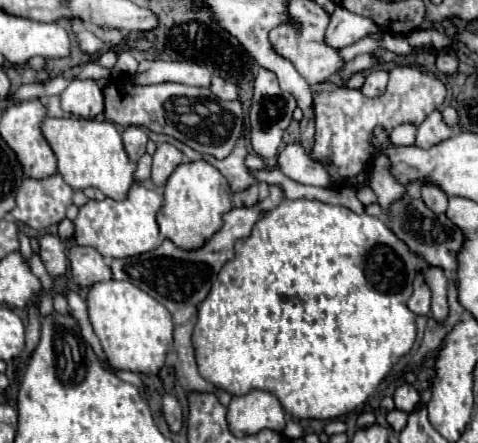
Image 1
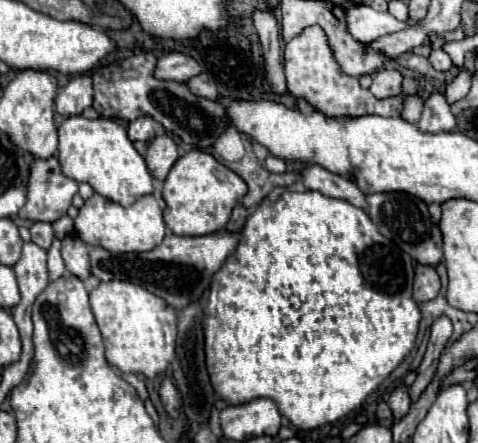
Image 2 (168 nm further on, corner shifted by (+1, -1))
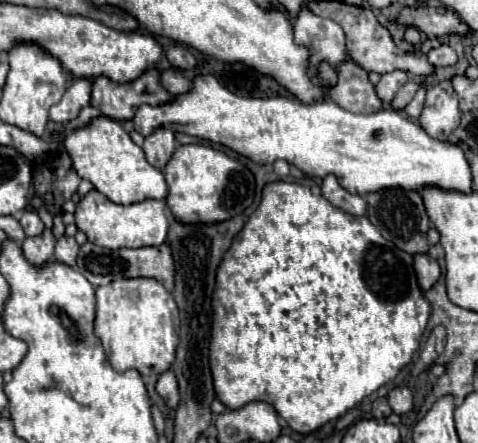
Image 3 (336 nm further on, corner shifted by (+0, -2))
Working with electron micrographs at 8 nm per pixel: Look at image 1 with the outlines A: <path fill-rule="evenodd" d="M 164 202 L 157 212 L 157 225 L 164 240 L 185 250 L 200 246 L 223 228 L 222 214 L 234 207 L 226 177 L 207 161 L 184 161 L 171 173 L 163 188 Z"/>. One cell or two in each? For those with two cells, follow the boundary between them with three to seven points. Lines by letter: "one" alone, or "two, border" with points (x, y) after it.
A: one

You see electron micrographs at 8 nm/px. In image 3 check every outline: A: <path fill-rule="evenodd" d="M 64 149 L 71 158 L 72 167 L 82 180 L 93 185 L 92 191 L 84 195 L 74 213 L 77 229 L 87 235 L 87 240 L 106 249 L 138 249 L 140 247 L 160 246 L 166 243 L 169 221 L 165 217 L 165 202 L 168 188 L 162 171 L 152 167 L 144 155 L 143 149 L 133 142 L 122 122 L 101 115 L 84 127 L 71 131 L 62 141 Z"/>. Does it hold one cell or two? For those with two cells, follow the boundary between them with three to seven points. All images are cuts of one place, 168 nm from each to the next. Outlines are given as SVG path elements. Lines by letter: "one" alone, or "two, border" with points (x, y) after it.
A: two, border (94, 188), (119, 204), (139, 202), (145, 198), (165, 200)

